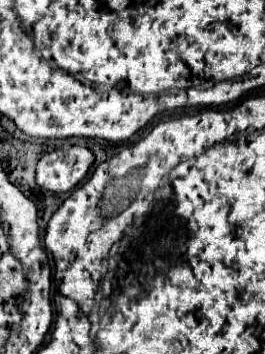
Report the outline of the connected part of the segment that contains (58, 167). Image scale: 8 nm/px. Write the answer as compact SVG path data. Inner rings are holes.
M74 145L70 151L46 153L36 167L36 181L52 193L74 189L94 165L94 153L88 147Z

